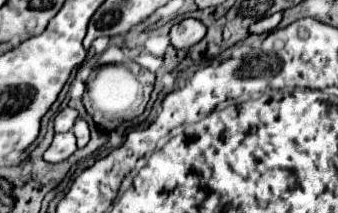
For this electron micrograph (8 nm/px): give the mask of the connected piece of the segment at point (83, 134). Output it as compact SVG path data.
M76 119L74 127L72 127L72 133L76 135L76 145L78 147L84 147L88 141L90 141L90 129L88 129L88 123L84 119Z

